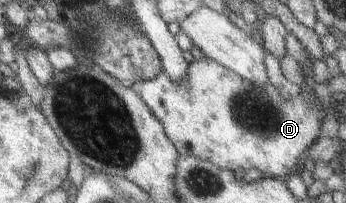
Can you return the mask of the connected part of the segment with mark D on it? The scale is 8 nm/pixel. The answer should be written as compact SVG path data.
M207 57L189 64L187 76L182 83L174 83L162 70L155 78L139 82L136 88L140 98L150 108L154 117L158 118L166 137L180 155L193 155L232 172L235 169L255 168L266 177L280 179L286 179L302 167L306 152L321 134L321 125L326 113L310 109L302 92L293 100L287 101L269 81L263 88L256 87Z

